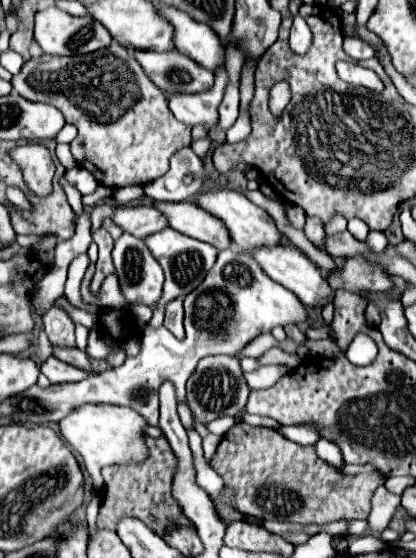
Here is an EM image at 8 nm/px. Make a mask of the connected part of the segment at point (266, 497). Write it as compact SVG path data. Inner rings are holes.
M241 416L217 446L211 468L221 474L227 486L235 488L241 514L257 520L293 520L299 524L367 520L373 492L385 482L379 472L345 474L321 460L315 446L295 444L271 428L249 426Z

